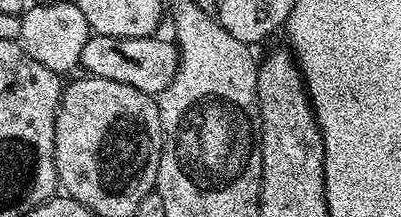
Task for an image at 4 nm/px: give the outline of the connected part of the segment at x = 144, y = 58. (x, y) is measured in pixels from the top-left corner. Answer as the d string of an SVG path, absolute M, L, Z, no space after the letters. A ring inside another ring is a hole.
M90 35L85 42L85 50L81 50L79 59L82 71L88 76L109 78L109 82L125 82L125 86L133 86L133 90L141 90L146 96L155 98L163 92L179 69L179 49L170 39L159 40L158 35L141 38L125 38L124 36Z

